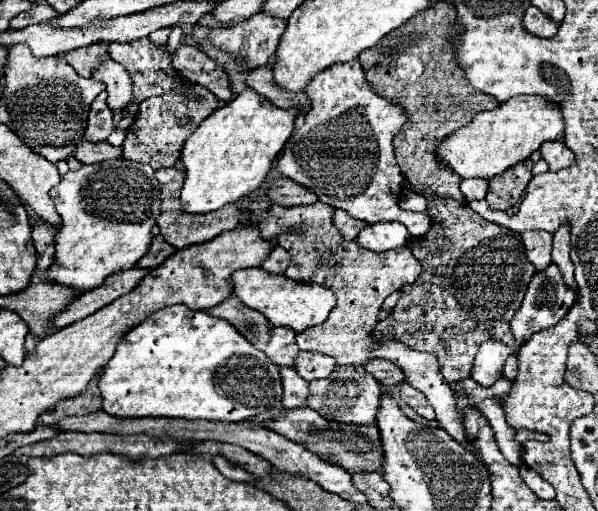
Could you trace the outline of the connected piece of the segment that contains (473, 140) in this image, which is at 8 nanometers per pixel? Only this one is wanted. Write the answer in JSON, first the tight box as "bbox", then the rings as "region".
{"bbox":[437,97,565,179],"region":[[[513,97],[509,101],[499,103],[499,107],[491,111],[483,111],[475,115],[475,119],[447,137],[441,145],[437,155],[451,165],[455,173],[463,179],[469,177],[483,177],[491,179],[509,167],[525,161],[533,151],[539,149],[543,141],[559,141],[563,139],[565,121],[561,115],[559,103],[549,101],[547,97]]]}

